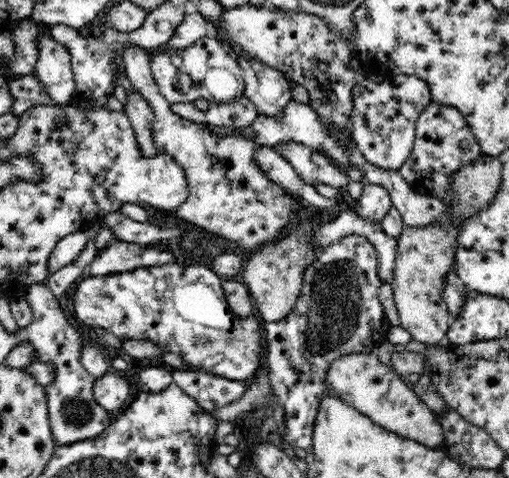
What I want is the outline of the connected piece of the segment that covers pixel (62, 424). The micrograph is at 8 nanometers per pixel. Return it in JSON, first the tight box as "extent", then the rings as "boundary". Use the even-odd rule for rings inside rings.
{"extent":[18,284,114,446],"boundary":[[[32,284],[28,288],[28,294],[24,296],[24,302],[30,304],[34,312],[34,322],[28,330],[22,330],[18,336],[28,338],[36,344],[38,358],[34,358],[32,362],[50,360],[58,366],[58,378],[52,386],[48,386],[48,416],[54,440],[66,446],[102,434],[102,430],[110,426],[114,414],[98,406],[94,400],[96,376],[92,376],[80,362],[80,348],[82,348],[80,334],[68,324],[64,312],[58,306],[58,298],[52,294],[48,284]]]}

